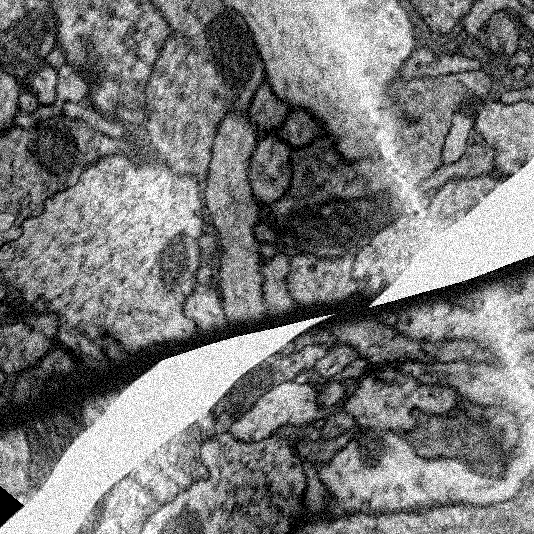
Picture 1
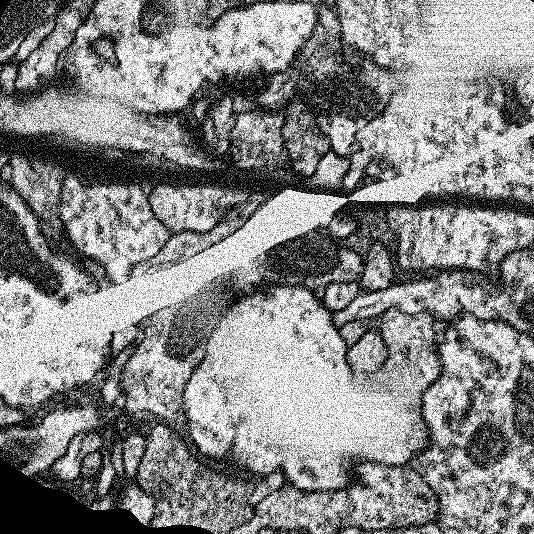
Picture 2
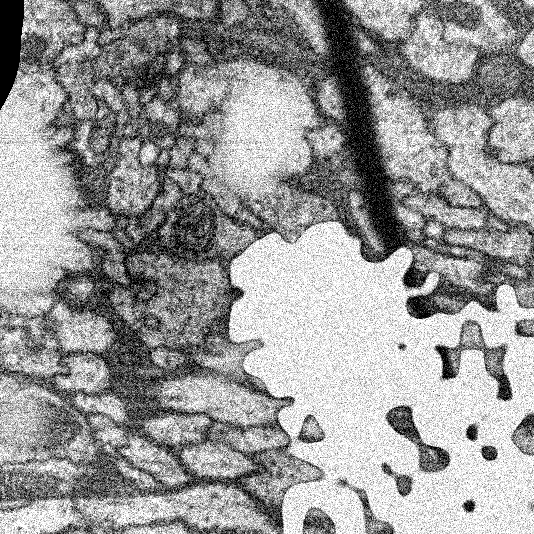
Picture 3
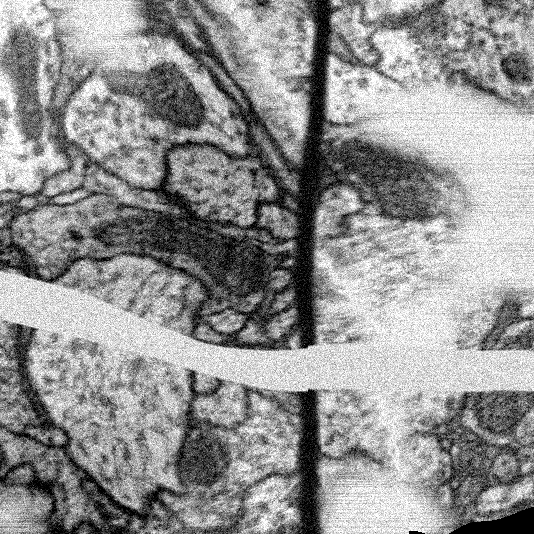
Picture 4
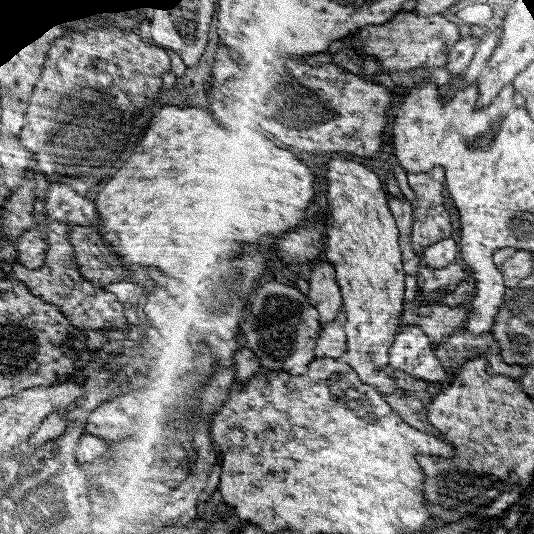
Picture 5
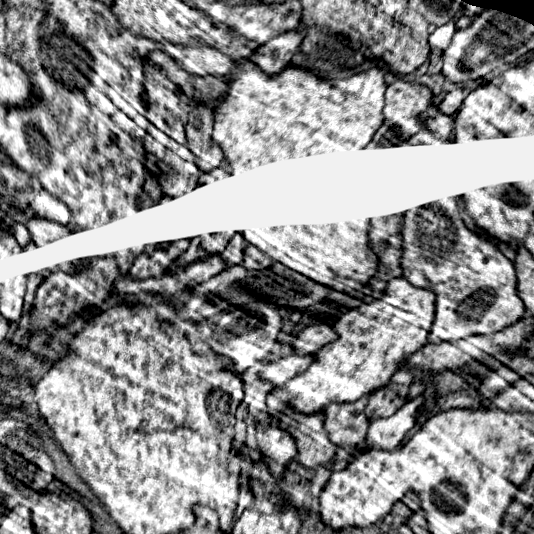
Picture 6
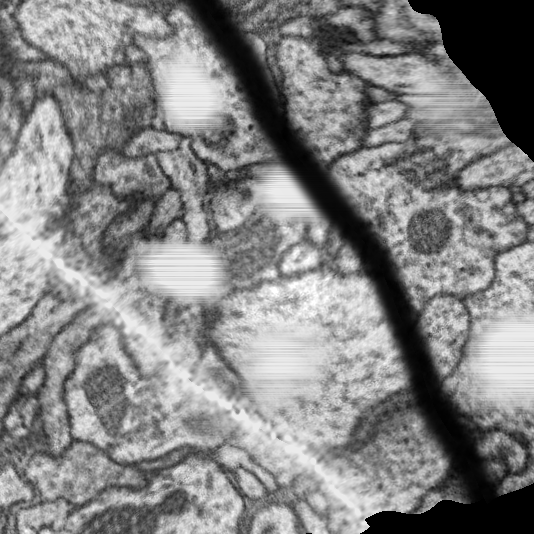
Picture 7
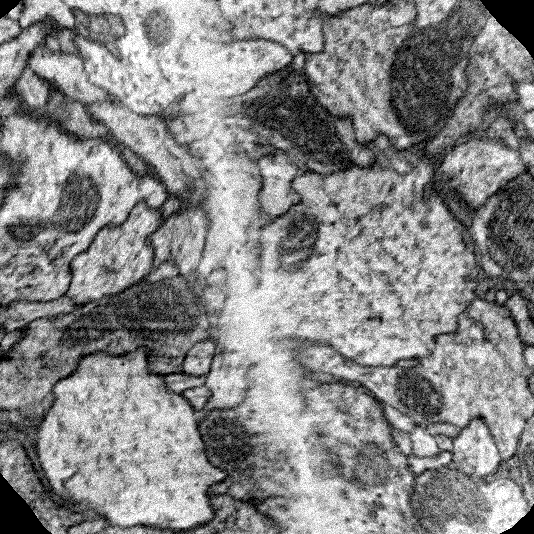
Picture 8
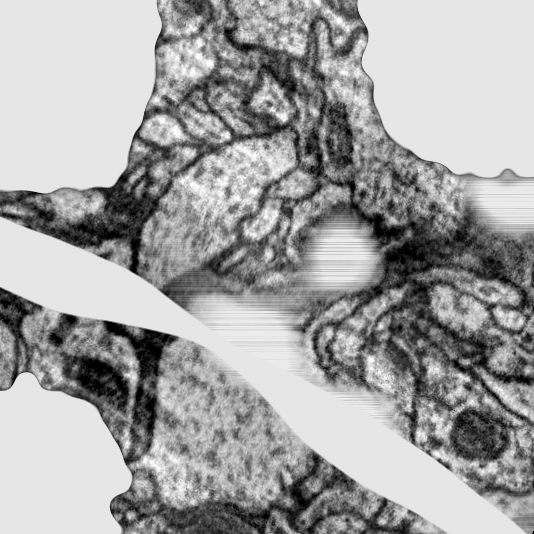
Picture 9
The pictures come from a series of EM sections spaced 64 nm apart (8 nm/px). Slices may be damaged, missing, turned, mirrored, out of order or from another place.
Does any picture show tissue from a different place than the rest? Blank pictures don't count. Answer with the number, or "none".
3

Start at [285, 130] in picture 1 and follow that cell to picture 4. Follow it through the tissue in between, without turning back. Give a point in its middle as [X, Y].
[202, 333]

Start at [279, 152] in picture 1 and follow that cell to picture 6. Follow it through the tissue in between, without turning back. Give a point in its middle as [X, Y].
[253, 258]

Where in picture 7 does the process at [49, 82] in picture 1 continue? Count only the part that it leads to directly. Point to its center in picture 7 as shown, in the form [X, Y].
[400, 131]

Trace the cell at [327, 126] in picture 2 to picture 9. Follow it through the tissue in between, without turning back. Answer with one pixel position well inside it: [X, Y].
[271, 103]

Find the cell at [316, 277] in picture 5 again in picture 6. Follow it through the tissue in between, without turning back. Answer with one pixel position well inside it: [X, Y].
[317, 333]

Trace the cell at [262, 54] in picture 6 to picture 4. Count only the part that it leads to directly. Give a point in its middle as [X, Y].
[50, 437]

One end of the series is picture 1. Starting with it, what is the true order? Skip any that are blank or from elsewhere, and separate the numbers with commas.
1, 8, 4, 2, 7, 6, 9, 5

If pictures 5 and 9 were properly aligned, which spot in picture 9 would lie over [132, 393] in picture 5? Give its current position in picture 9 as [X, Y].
[440, 313]

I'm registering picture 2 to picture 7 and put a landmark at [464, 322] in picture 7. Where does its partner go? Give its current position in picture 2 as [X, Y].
[408, 522]

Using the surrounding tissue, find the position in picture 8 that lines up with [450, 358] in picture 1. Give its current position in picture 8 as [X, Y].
[92, 112]

